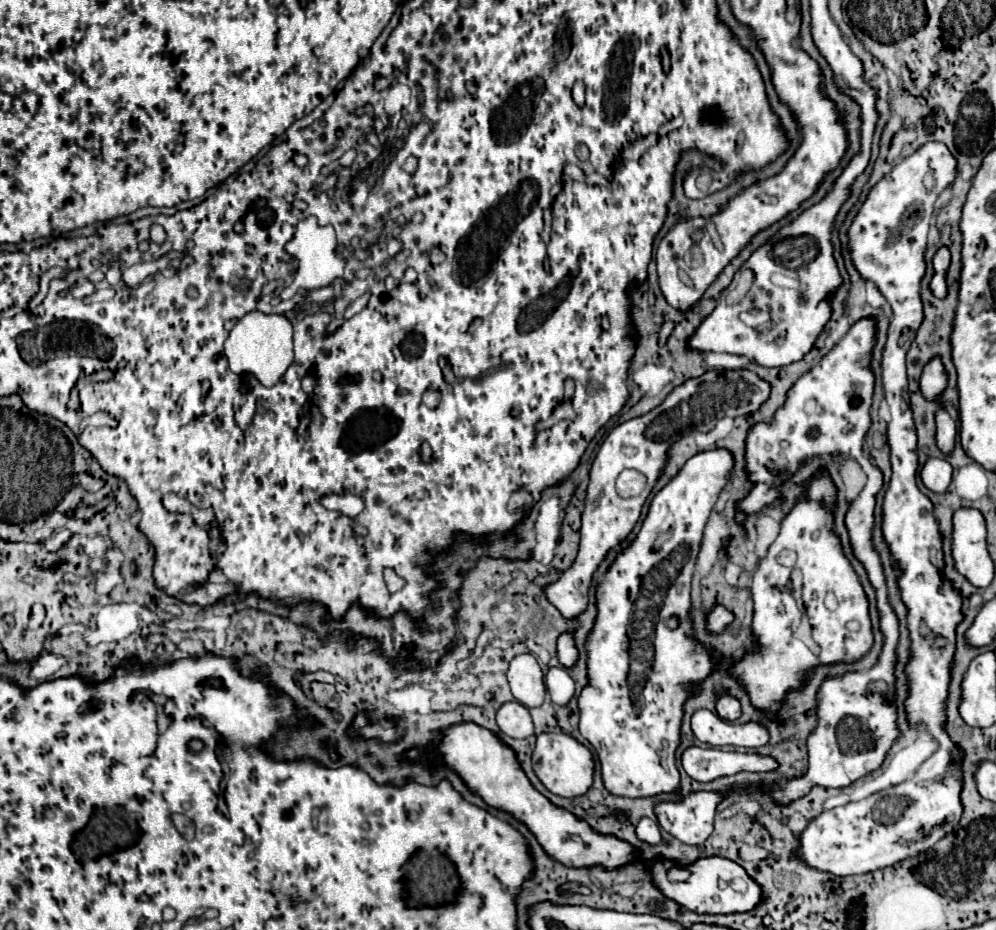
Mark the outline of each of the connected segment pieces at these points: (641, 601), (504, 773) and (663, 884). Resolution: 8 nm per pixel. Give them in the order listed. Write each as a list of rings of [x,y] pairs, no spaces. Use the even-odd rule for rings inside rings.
[[[710,450],[692,456],[682,470],[652,498],[650,512],[642,522],[640,532],[628,548],[624,548],[606,570],[596,586],[596,620],[586,638],[586,668],[588,682],[578,696],[580,734],[592,744],[598,754],[602,780],[608,792],[616,796],[640,798],[662,792],[676,792],[680,774],[674,752],[680,744],[682,704],[688,696],[686,688],[698,684],[712,670],[712,660],[702,644],[696,644],[690,634],[690,580],[694,562],[700,550],[704,524],[720,490],[728,482],[732,470],[732,454],[728,450]],[[676,614],[680,618],[678,630],[668,630],[664,620]]]
[[[472,722],[450,726],[442,734],[444,740],[440,742],[440,754],[446,760],[446,764],[456,768],[462,780],[474,790],[474,794],[484,798],[488,806],[506,810],[518,820],[522,820],[554,860],[560,860],[562,864],[574,868],[582,868],[588,864],[604,864],[604,868],[620,868],[620,864],[636,860],[636,852],[632,852],[628,844],[624,844],[614,836],[602,836],[598,832],[592,832],[588,824],[576,820],[576,816],[546,800],[530,784],[524,772],[520,772],[516,756],[512,756],[512,750],[506,744],[500,744],[500,740],[496,740],[496,734]]]
[[[702,858],[690,866],[690,876],[686,882],[672,882],[666,878],[666,870],[672,866],[672,862],[656,862],[652,866],[652,874],[656,880],[656,886],[664,892],[664,896],[676,900],[684,908],[698,912],[698,914],[732,914],[732,912],[748,912],[760,902],[760,886],[744,872],[742,866],[736,862],[730,862],[726,858]],[[734,880],[744,880],[744,886],[734,886]]]

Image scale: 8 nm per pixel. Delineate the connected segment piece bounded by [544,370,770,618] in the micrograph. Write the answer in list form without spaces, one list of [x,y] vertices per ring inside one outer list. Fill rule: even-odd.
[[[710,370],[700,378],[686,380],[678,388],[674,388],[668,398],[648,414],[628,420],[620,426],[616,426],[608,438],[602,442],[592,470],[590,470],[590,482],[586,490],[586,502],[584,502],[584,512],[582,512],[582,542],[580,542],[580,552],[576,556],[576,562],[560,574],[556,582],[550,582],[544,586],[544,594],[550,600],[552,606],[560,610],[564,618],[574,618],[578,616],[586,604],[588,604],[588,586],[592,580],[592,574],[596,566],[602,562],[606,552],[614,548],[618,542],[622,542],[634,528],[634,524],[640,518],[642,504],[646,502],[656,478],[662,472],[664,460],[666,460],[666,450],[670,448],[672,442],[680,438],[680,434],[692,430],[698,422],[698,418],[706,416],[722,416],[724,404],[742,404],[738,394],[754,394],[754,410],[758,404],[768,398],[768,382],[762,382],[754,372],[750,370],[724,370],[716,372]],[[758,388],[766,388],[766,392],[758,392]],[[632,468],[642,472],[648,478],[648,486],[640,496],[634,498],[620,498],[616,496],[616,478],[622,470]]]

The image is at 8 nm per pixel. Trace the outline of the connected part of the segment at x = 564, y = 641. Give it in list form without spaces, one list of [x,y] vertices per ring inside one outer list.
[[[570,634],[560,636],[560,640],[558,640],[558,660],[560,660],[560,664],[570,668],[570,666],[574,666],[576,658],[578,658],[578,650],[574,648],[572,636]]]

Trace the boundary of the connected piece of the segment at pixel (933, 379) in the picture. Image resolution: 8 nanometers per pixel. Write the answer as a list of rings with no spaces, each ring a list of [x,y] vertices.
[[[940,358],[928,362],[928,368],[924,368],[924,376],[920,378],[920,388],[924,388],[924,396],[928,396],[928,400],[936,400],[946,388],[946,384],[948,380]]]

